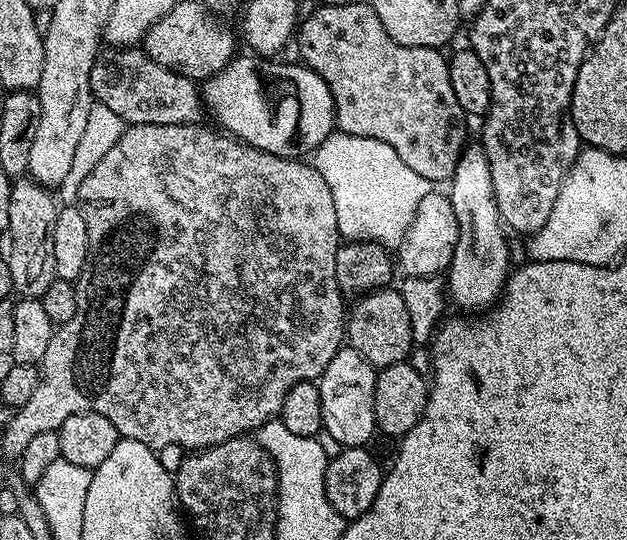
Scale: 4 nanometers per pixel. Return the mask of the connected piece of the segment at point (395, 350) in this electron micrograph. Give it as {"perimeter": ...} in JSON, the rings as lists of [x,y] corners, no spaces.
{"perimeter":[[[399,289],[370,290],[357,302],[360,303],[353,310],[351,307],[346,314],[347,345],[377,368],[405,361],[414,349],[414,341],[410,314]]]}

